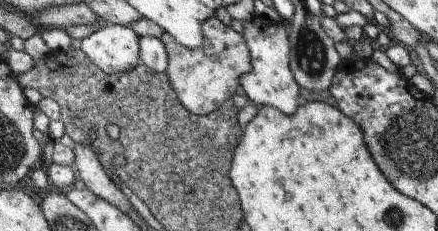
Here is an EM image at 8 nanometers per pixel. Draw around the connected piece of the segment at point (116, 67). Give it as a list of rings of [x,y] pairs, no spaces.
[[[109,24],[76,44],[99,69],[111,75],[139,65],[139,38],[128,26]]]

